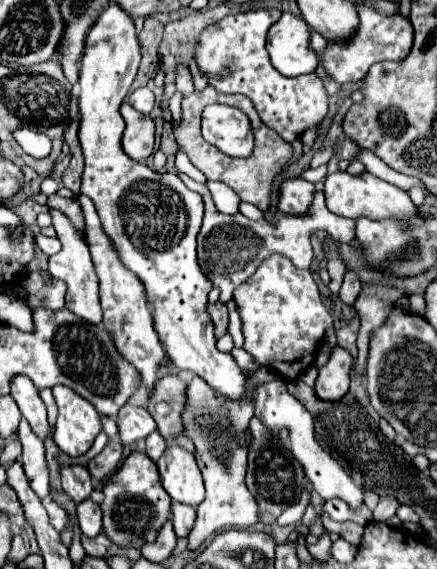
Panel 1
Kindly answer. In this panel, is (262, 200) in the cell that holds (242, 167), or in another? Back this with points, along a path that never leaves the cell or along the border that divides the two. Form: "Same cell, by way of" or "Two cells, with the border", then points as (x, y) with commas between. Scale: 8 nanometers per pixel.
Same cell, by way of (250, 183)

